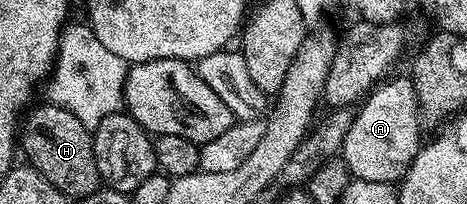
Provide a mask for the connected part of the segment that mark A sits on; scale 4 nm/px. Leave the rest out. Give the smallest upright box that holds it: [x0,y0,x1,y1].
[342,76,422,185]

